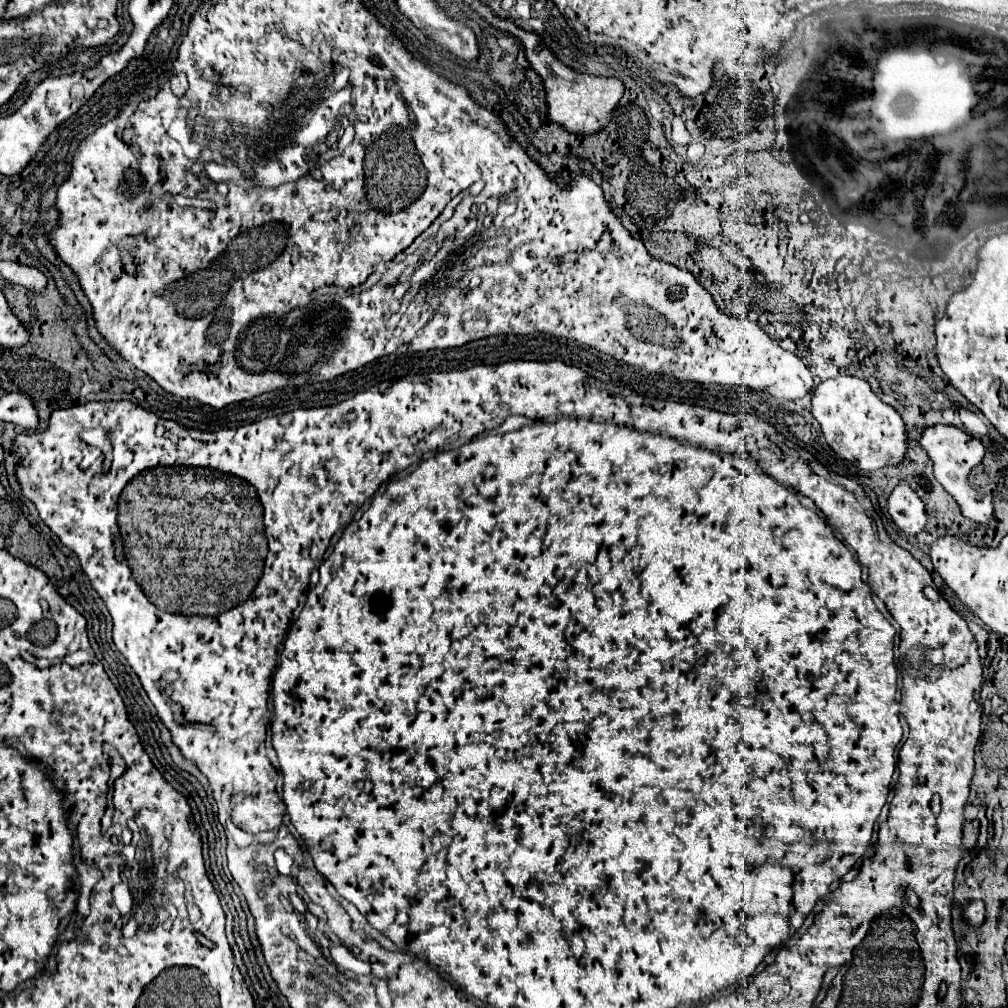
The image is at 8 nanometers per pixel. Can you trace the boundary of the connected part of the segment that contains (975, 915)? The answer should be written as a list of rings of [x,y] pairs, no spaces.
[[[972,900],[972,902],[964,908],[962,918],[964,918],[964,922],[966,922],[968,926],[972,926],[972,928],[982,926],[982,922],[985,920],[984,902],[982,900]]]

